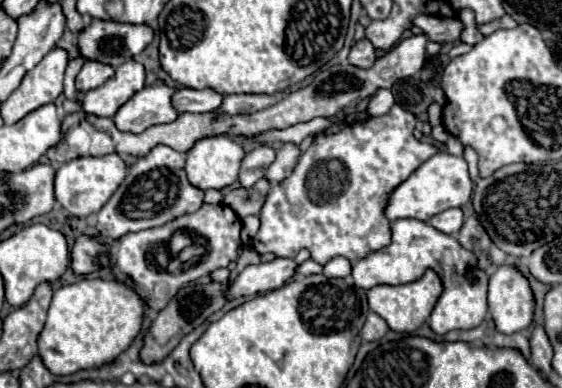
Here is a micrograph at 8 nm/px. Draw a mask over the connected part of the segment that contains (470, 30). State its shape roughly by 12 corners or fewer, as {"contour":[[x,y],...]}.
{"contour":[[467,24],[461,32],[461,42],[475,46],[483,34],[475,24]]}

